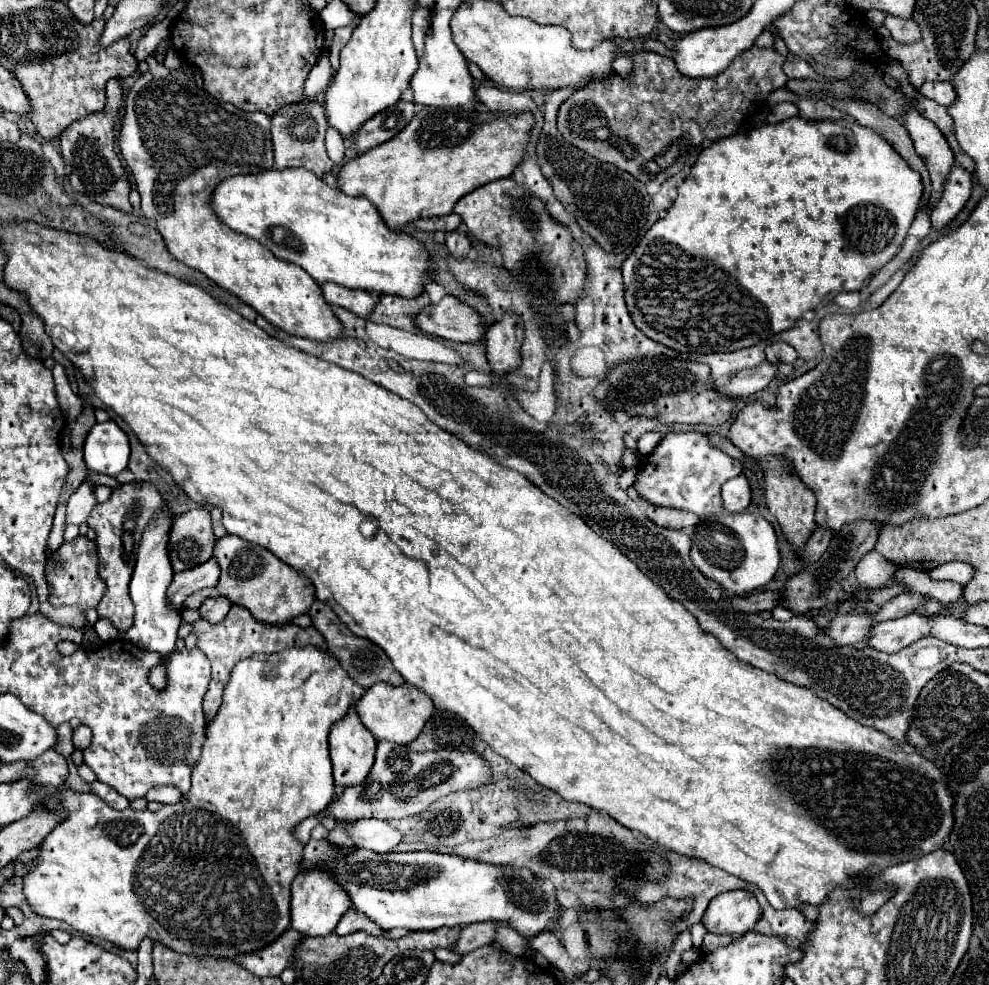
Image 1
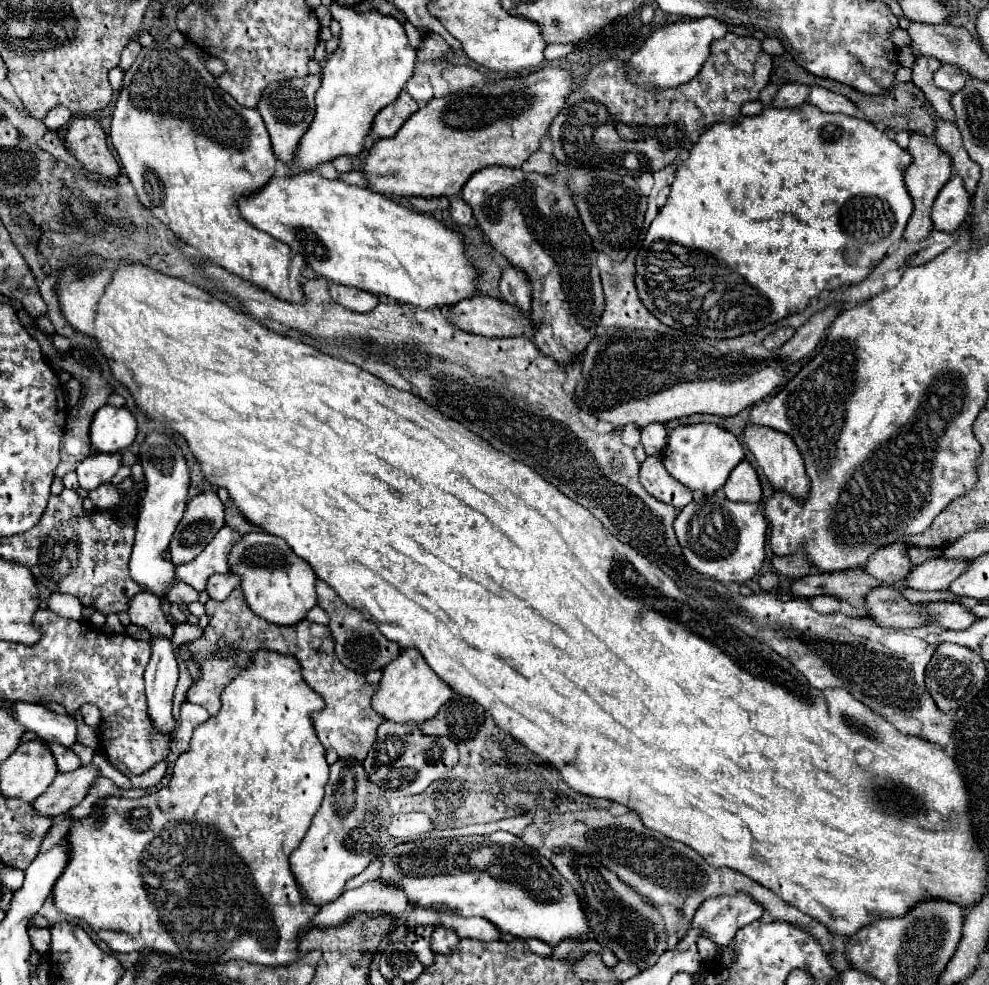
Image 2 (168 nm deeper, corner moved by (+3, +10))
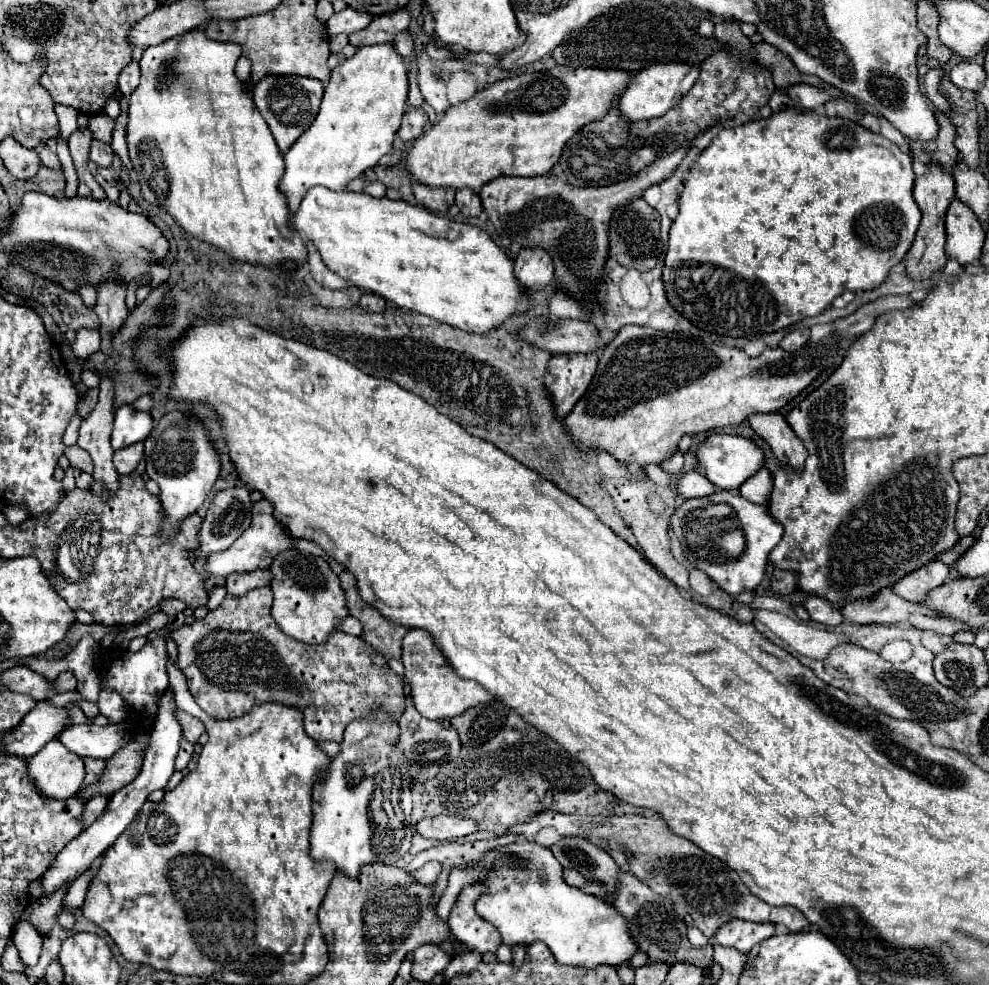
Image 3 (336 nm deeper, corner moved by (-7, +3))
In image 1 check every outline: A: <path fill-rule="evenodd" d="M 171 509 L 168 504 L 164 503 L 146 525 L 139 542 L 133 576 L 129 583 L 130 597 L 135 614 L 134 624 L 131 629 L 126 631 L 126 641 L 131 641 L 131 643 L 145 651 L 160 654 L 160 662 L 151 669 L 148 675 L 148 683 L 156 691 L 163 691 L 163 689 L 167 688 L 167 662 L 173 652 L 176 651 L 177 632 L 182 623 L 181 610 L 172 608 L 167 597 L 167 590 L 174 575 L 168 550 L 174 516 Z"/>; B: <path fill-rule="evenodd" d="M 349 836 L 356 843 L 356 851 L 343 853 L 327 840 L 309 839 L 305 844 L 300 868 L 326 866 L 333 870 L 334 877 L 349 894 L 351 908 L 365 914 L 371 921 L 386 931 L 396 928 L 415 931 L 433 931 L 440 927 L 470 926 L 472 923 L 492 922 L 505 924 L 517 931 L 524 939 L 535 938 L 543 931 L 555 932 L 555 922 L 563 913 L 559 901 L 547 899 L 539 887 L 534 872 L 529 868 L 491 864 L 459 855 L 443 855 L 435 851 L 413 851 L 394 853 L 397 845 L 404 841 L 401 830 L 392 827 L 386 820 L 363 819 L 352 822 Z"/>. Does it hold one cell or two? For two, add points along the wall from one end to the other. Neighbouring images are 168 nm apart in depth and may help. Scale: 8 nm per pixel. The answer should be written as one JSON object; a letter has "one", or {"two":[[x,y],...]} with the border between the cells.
{"A":"one","B":{"two":[[357,848],[362,847],[382,853],[391,852]]}}

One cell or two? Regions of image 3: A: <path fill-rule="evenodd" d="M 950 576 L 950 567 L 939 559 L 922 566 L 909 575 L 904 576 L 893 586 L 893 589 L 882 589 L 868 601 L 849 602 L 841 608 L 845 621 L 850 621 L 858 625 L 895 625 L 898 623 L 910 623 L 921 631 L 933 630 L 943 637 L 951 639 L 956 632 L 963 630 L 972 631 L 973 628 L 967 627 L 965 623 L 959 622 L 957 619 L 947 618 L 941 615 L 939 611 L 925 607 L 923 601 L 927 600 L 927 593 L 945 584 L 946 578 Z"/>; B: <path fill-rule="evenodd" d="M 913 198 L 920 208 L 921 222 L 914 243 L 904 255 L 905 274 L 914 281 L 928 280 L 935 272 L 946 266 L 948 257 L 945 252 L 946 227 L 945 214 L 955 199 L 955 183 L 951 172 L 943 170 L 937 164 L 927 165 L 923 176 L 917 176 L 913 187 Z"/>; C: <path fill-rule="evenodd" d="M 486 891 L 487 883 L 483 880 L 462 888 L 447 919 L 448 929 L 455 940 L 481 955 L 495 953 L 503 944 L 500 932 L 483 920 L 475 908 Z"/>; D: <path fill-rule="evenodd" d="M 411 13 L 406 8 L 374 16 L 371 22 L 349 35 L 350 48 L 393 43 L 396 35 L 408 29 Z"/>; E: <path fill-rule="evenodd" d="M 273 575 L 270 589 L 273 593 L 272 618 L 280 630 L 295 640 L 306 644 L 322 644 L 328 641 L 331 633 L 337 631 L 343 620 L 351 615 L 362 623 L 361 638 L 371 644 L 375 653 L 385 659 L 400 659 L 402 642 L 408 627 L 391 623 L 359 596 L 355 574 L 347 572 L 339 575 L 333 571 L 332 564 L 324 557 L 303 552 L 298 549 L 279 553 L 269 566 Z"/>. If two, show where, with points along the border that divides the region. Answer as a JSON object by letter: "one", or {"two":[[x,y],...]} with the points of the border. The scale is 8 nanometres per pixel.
{"A":{"two":[[893,589],[895,593],[904,599],[922,603]]},"B":"one","C":"one","D":"one","E":{"two":[[339,575],[339,582],[344,592],[349,614]]}}

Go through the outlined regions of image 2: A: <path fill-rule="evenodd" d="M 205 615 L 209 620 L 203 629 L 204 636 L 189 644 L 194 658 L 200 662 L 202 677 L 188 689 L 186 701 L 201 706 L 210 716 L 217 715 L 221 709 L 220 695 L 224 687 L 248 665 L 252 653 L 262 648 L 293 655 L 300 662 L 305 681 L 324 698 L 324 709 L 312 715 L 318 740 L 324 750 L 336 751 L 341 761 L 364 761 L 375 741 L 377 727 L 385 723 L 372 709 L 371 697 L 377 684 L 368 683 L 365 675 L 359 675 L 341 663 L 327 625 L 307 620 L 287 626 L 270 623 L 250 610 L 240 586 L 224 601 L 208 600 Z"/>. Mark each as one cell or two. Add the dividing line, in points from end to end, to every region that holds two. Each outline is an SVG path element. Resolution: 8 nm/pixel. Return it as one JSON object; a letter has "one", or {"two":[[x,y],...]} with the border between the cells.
{"A":"one"}

